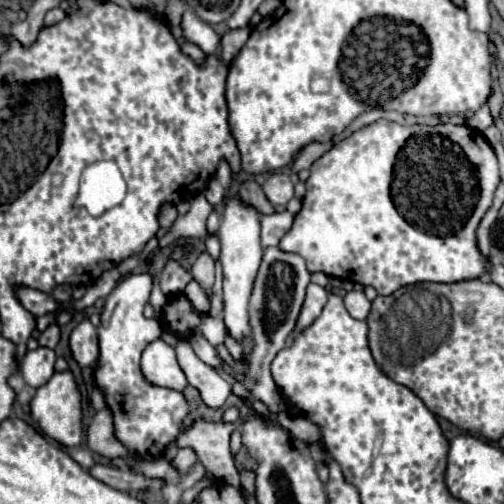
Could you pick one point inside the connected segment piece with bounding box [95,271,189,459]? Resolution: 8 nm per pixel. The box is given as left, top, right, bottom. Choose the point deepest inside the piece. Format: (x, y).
(147, 418)

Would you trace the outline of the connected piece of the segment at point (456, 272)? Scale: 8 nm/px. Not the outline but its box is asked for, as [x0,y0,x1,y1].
[279,119,499,295]

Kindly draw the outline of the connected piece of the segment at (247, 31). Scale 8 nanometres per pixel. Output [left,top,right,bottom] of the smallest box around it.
[221,27,251,65]

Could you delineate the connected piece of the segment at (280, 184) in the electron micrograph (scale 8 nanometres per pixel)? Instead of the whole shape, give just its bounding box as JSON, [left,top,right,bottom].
[263,173,293,205]

